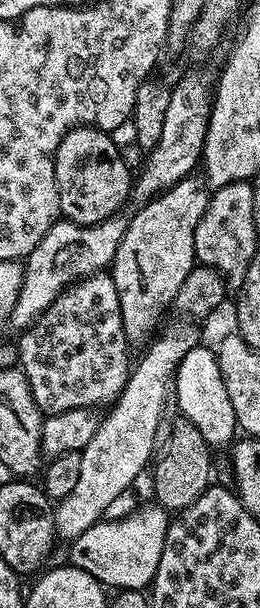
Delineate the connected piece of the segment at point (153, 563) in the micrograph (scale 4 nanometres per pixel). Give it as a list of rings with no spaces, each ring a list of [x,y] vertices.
[[[150,502],[148,506],[139,505],[135,511],[123,519],[98,521],[69,543],[67,563],[73,568],[80,568],[92,574],[103,587],[112,590],[147,589],[154,581],[156,567],[159,565],[160,555],[163,554],[169,521],[167,509],[156,502]]]

